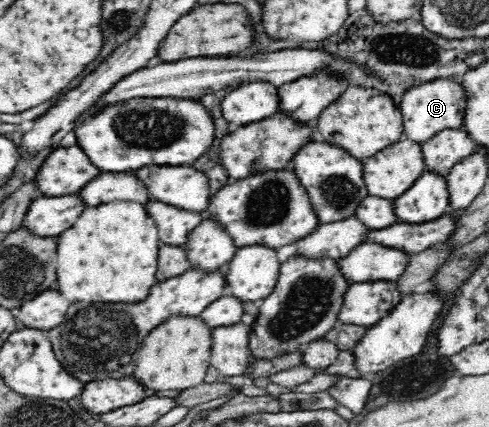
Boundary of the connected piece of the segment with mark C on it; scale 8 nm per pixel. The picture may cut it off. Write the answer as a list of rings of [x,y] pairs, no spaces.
[[[447,77],[435,78],[410,89],[399,102],[403,112],[404,138],[424,144],[437,131],[462,128],[467,112],[467,94],[464,84]]]

